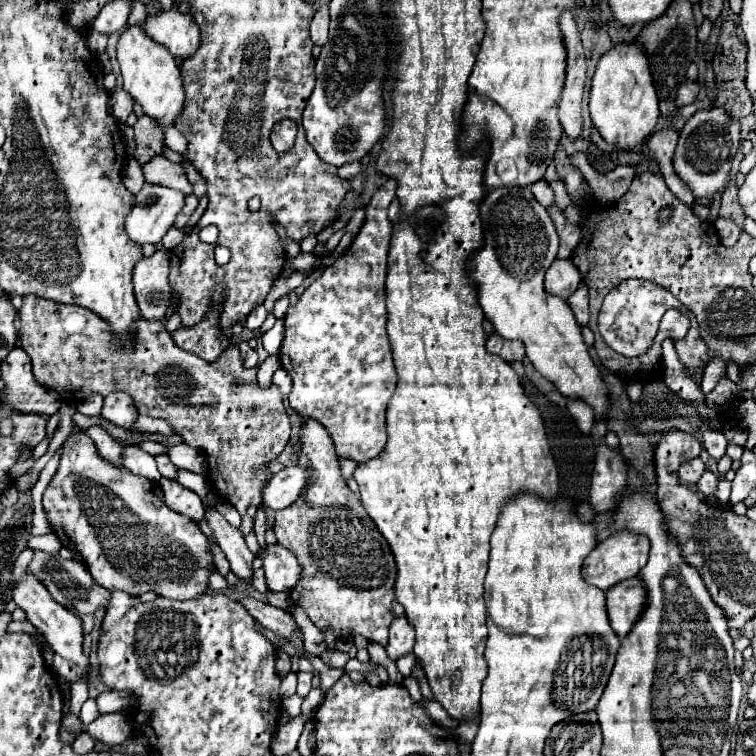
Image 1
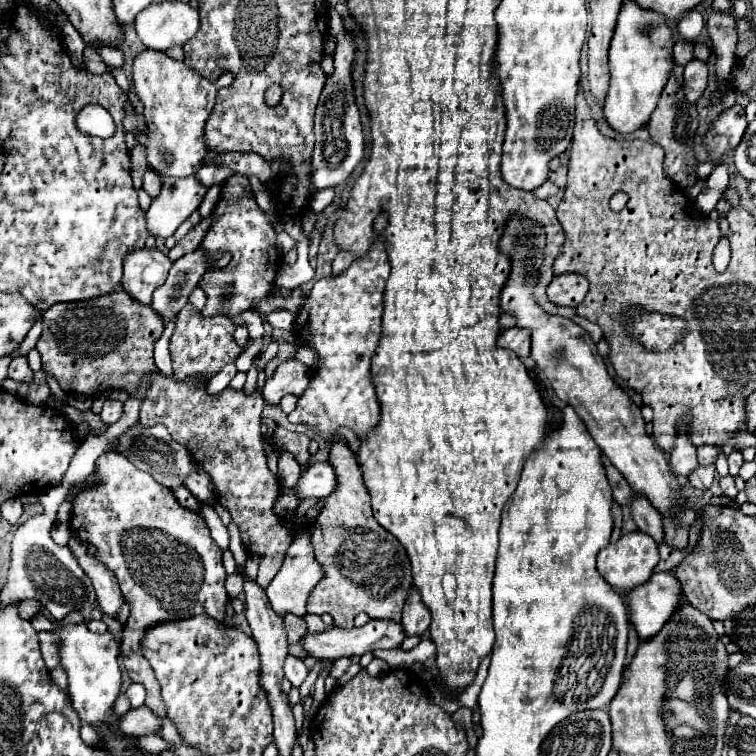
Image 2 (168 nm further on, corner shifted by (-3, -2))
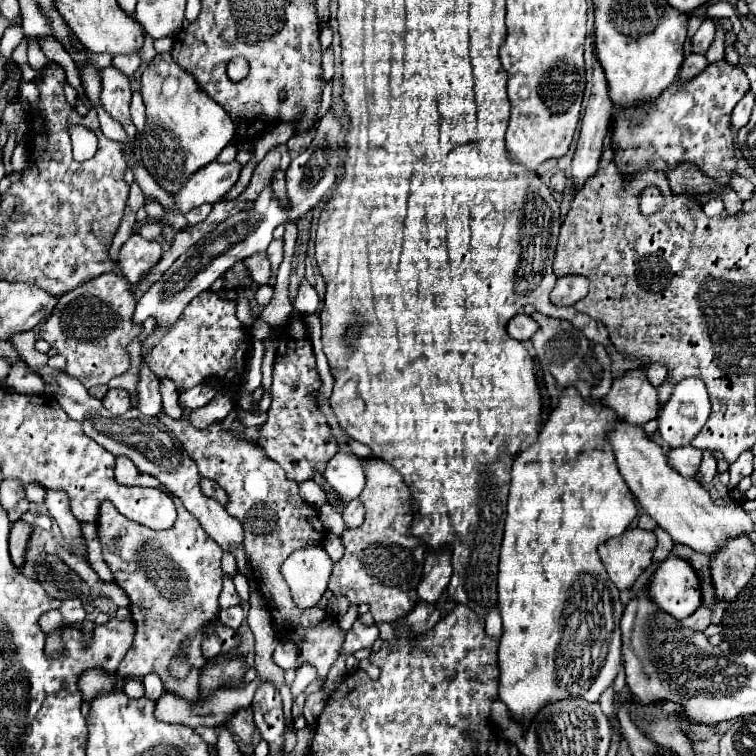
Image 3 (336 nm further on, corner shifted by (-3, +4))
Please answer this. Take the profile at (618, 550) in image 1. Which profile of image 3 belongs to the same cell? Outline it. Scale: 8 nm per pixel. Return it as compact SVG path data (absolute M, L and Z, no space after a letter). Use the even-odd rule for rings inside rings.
M627 529L619 537L609 537L599 545L603 565L619 591L631 589L639 575L651 565L655 545L655 533L643 529Z

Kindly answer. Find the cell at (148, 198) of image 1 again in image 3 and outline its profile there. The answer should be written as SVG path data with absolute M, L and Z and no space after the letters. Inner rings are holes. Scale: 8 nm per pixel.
M237 159L229 163L213 161L207 165L207 169L199 169L199 173L195 173L195 177L191 177L191 181L187 181L179 193L175 193L175 205L179 205L181 213L187 213L195 205L213 205L221 201L221 197L237 183L241 169L243 165Z

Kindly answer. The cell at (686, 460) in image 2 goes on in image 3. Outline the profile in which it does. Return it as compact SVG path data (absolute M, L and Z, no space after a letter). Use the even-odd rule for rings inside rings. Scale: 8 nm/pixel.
M687 377L673 387L671 397L663 403L659 411L659 417L657 417L659 435L669 447L689 445L693 437L699 433L699 429L705 425L709 413L711 413L711 403L709 403L709 393L707 393L705 383L699 377Z

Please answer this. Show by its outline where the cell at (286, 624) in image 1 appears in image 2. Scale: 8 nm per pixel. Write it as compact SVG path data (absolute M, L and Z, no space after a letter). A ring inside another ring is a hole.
M369 621L363 627L353 629L341 629L341 627L329 627L319 633L309 633L299 639L303 651L307 651L315 659L339 659L339 657L351 657L351 655L363 655L373 649L395 649L405 639L401 623L387 623L387 621Z

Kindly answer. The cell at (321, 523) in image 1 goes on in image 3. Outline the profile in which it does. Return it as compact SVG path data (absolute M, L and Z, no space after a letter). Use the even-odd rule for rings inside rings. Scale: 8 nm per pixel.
M367 459L363 463L367 485L361 493L361 501L365 503L367 517L359 529L347 529L341 535L345 555L333 565L329 589L333 595L343 595L351 603L369 603L377 623L393 623L403 619L419 601L417 585L423 577L427 545L411 533L411 523L417 511L411 505L411 491L397 469L381 459Z

